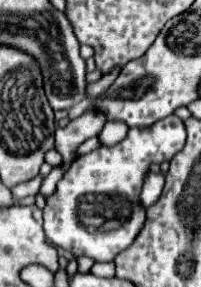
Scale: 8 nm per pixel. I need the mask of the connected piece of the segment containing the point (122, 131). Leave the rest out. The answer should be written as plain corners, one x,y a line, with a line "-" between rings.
110,120
110,122
104,124
102,132
98,134
98,140
100,140
104,146
114,146
114,144
118,144
120,140
126,138
128,130
130,130
130,128
128,128
124,122
114,122
114,120

